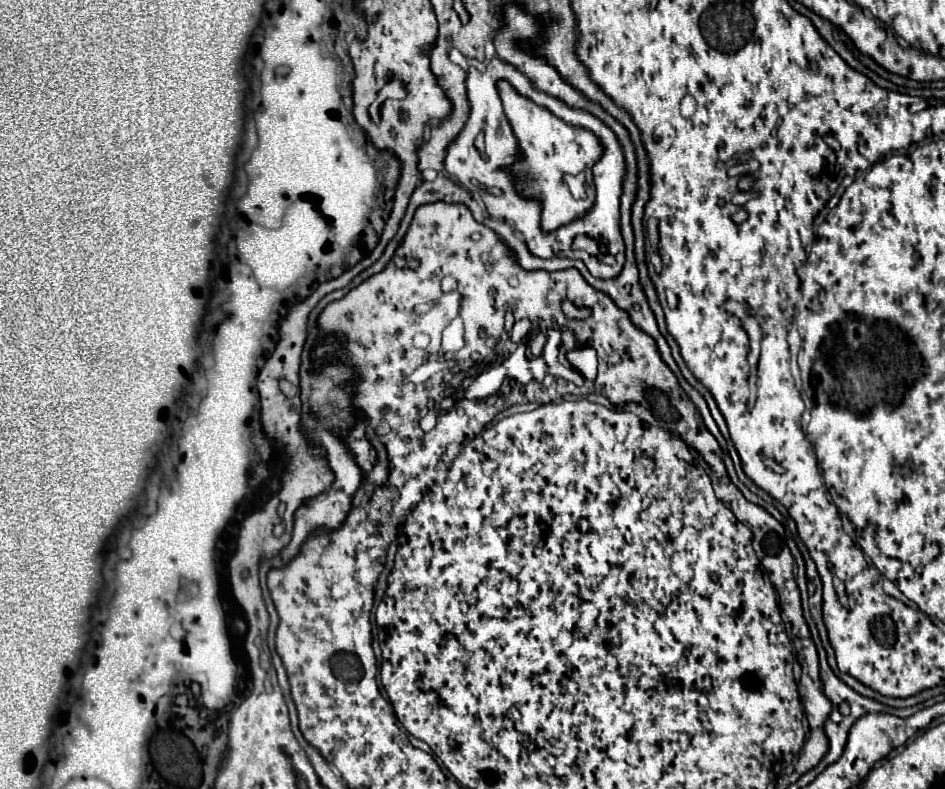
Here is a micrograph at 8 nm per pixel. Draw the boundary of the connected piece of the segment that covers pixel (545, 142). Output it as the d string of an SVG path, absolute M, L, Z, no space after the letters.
M499 81L499 93L503 99L505 115L513 127L513 133L519 141L521 149L521 161L515 163L513 171L519 177L517 189L525 197L535 197L543 203L543 215L541 215L541 227L543 231L555 231L557 227L573 221L575 217L583 215L587 211L587 201L575 201L569 189L565 187L563 175L577 175L581 171L587 171L599 157L601 157L601 145L597 137L579 127L571 127L565 121L557 119L551 111L535 105L533 101L519 95L507 81Z

